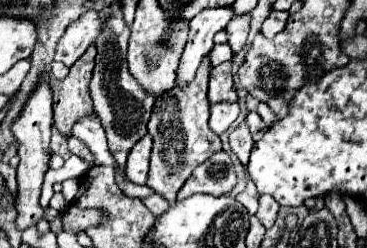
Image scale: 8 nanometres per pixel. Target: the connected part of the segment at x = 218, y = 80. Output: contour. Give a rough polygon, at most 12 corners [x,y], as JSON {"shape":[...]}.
{"shape":[[230,61],[210,73],[210,103],[238,101]]}

